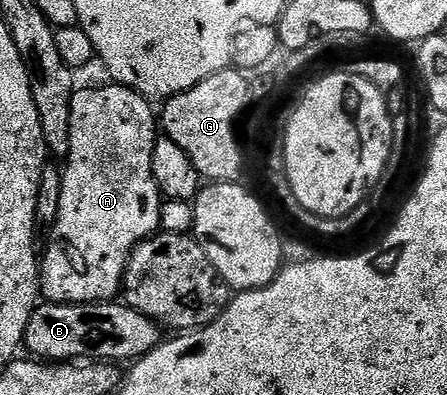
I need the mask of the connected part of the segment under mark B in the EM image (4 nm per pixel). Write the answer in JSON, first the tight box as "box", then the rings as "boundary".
{"box":[24,300,163,364],"boundary":[[[117,300],[108,302],[84,302],[83,304],[67,304],[66,302],[45,302],[33,311],[27,324],[24,349],[30,350],[37,360],[48,360],[58,364],[69,364],[74,360],[104,360],[109,364],[132,363],[145,354],[151,353],[163,341],[162,327],[152,322],[147,316],[135,312],[130,306]]]}

